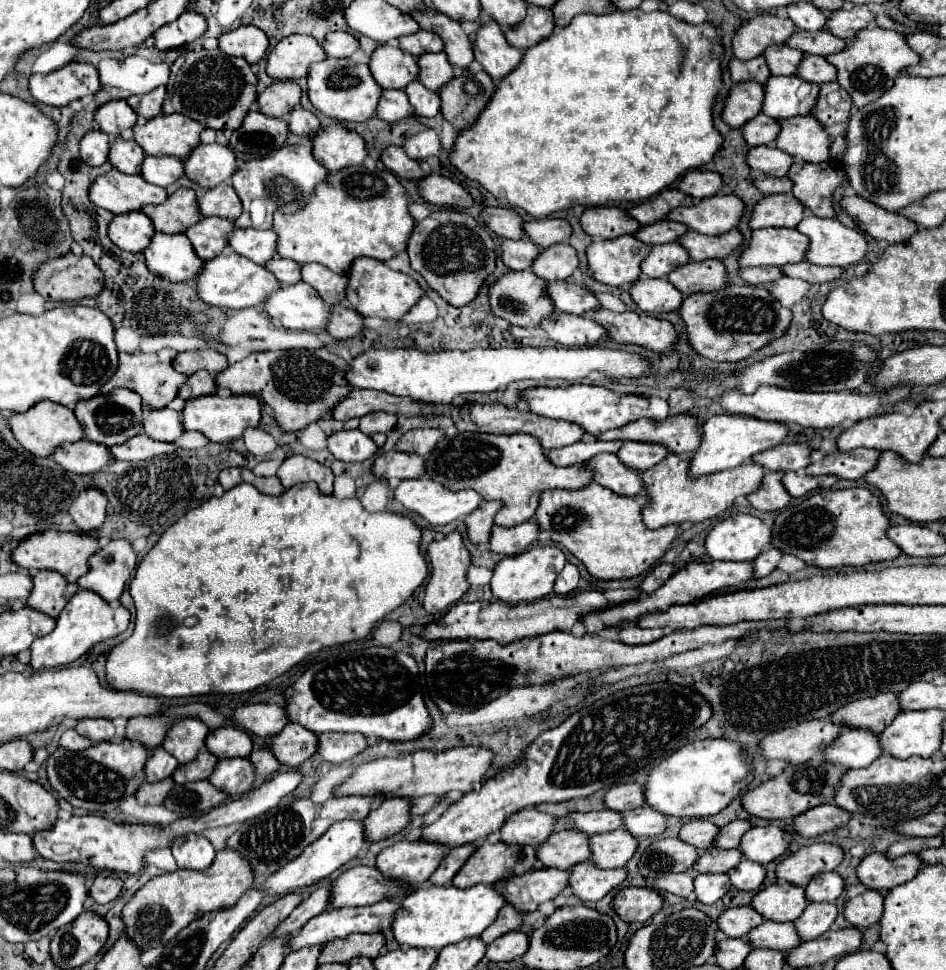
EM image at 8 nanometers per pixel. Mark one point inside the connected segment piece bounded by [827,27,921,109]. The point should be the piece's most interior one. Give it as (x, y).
(867, 68)

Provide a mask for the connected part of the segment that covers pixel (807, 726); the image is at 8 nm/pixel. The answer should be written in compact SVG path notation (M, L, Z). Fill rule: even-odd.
M831 719L803 721L801 725L775 731L761 741L761 751L767 759L785 759L791 763L805 763L819 755L825 745L831 745L841 733L841 725Z

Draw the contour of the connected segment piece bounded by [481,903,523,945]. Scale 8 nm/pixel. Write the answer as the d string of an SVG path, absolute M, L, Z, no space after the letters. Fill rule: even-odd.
M505 903L503 909L499 911L499 917L495 919L495 923L491 927L487 927L483 933L481 933L481 939L489 945L493 939L509 933L509 931L515 931L523 925L523 913L517 911L513 905Z

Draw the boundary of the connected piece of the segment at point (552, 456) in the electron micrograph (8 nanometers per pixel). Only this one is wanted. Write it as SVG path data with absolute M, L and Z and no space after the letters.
M583 439L577 441L573 445L561 447L561 449L553 449L547 451L547 459L557 465L557 467L571 467L577 463L583 463L591 457L595 457L597 453L617 453L617 449L621 447L621 441L595 441L595 439Z

